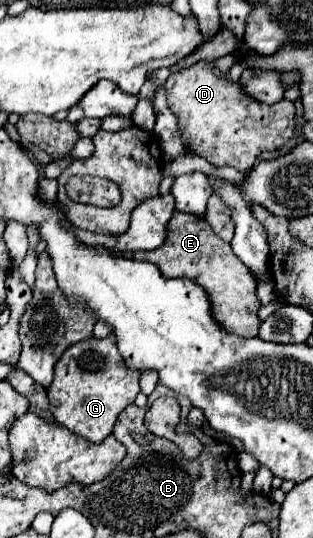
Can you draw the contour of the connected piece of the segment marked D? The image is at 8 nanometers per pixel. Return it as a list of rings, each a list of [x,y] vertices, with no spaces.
[[[196,62],[166,80],[166,94],[172,112],[182,124],[182,132],[190,150],[206,158],[212,166],[232,166],[248,172],[262,152],[282,148],[296,132],[296,106],[290,100],[278,104],[262,104],[246,96],[242,84],[230,82],[228,72],[216,68],[214,62]]]

